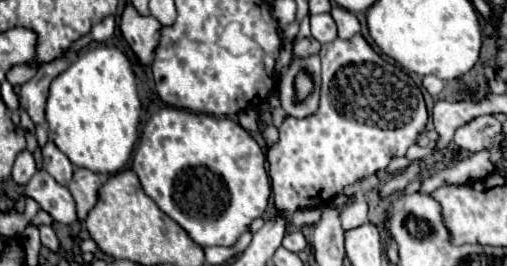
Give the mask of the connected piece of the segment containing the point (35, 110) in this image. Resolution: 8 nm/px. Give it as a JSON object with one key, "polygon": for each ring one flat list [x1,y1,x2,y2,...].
{"polygon":[[61,54,49,64,39,64,37,74,21,86,21,106,27,110,35,124,45,124,45,102,49,96,49,86,65,68,69,68,69,56]]}

